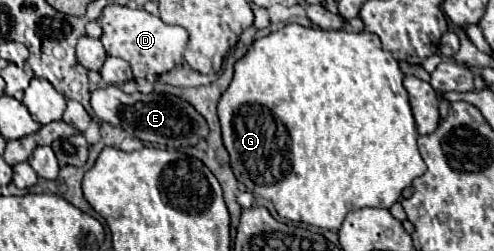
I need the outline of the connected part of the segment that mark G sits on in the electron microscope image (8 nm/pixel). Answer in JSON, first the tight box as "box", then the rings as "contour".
{"box":[218,23,426,229],"contour":[[[290,23],[266,37],[256,39],[248,53],[236,61],[234,65],[234,79],[230,83],[230,87],[222,93],[222,99],[218,101],[218,117],[220,117],[220,125],[222,125],[222,139],[224,139],[224,147],[230,153],[230,161],[232,161],[232,171],[236,175],[236,179],[240,183],[244,183],[244,187],[254,193],[260,195],[268,201],[274,203],[276,213],[282,219],[288,221],[302,221],[308,225],[316,225],[322,229],[340,229],[344,217],[348,211],[356,211],[362,207],[392,207],[400,195],[402,189],[412,185],[412,179],[422,175],[426,171],[426,165],[420,157],[416,139],[418,139],[418,129],[414,123],[414,115],[412,115],[412,107],[408,101],[408,93],[402,85],[402,71],[398,67],[398,61],[382,49],[378,35],[374,33],[354,33],[354,31],[324,31],[318,27],[302,27],[296,23]]]}

